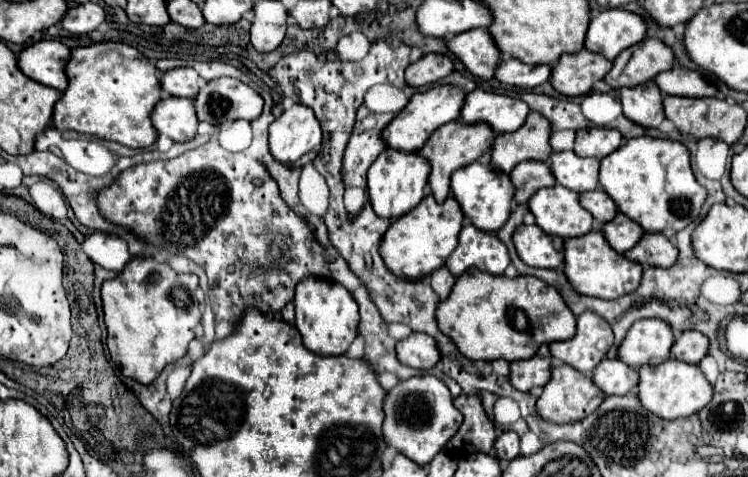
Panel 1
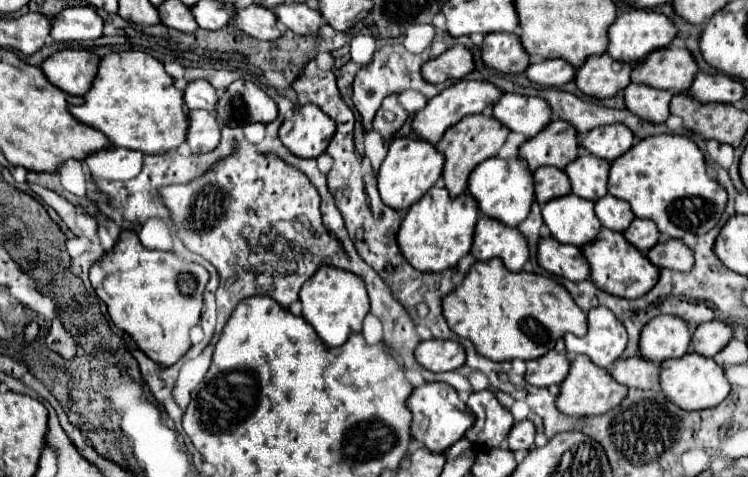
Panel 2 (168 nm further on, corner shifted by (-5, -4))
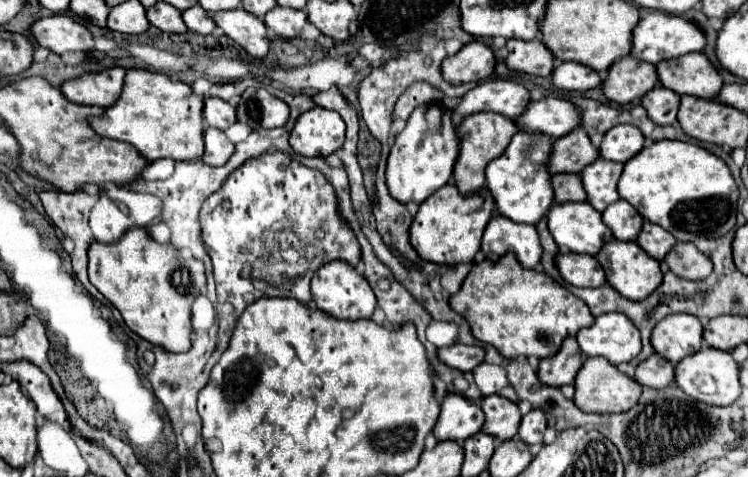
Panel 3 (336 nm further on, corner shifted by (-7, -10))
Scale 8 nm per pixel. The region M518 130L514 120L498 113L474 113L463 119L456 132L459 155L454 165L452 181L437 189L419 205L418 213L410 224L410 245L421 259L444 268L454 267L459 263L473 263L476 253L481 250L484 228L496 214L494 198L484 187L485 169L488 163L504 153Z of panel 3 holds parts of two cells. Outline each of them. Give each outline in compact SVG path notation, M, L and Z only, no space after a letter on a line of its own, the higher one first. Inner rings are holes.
M474 113L474 115L468 115L463 119L456 132L459 141L459 155L456 159L452 176L452 182L461 195L470 195L483 190L485 186L485 169L488 163L504 153L518 130L514 120L498 113Z
M450 181L437 189L419 207L409 228L410 245L419 257L444 268L454 267L459 263L473 263L476 253L481 250L484 228L496 214L494 198L490 191L484 187L479 192L461 195Z

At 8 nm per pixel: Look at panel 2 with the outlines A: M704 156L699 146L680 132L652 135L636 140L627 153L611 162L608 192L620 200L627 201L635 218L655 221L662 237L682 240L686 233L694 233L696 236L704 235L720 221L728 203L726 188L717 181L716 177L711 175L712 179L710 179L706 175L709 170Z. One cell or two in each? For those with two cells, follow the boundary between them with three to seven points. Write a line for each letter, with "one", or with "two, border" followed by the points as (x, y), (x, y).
A: one

